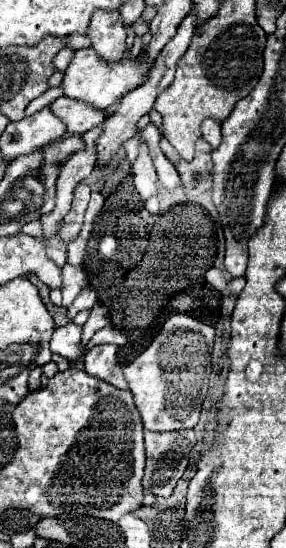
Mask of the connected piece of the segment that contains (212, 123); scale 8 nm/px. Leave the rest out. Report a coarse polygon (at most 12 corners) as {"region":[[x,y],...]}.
{"region":[[214,118],[202,122],[202,138],[212,148],[222,141],[222,126]]}

